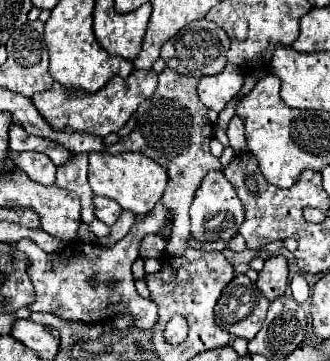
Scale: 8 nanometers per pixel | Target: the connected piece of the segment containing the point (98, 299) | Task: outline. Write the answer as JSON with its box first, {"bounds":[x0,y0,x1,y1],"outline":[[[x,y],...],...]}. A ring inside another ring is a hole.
{"bounds":[17,202,169,330],"outline":[[[157,202],[153,212],[145,216],[137,216],[131,232],[119,240],[113,248],[101,248],[93,242],[81,242],[81,244],[69,244],[61,252],[45,254],[33,240],[19,240],[17,250],[23,252],[29,258],[27,274],[31,274],[31,282],[35,286],[35,302],[31,304],[33,312],[53,312],[67,320],[83,320],[83,322],[105,322],[115,314],[133,314],[135,326],[151,330],[157,320],[157,304],[153,300],[147,300],[137,294],[135,280],[131,276],[131,264],[137,258],[141,240],[147,234],[155,234],[165,224],[165,218],[169,216],[169,210]],[[95,268],[101,268],[101,284],[89,286],[87,280],[95,276]]]}

